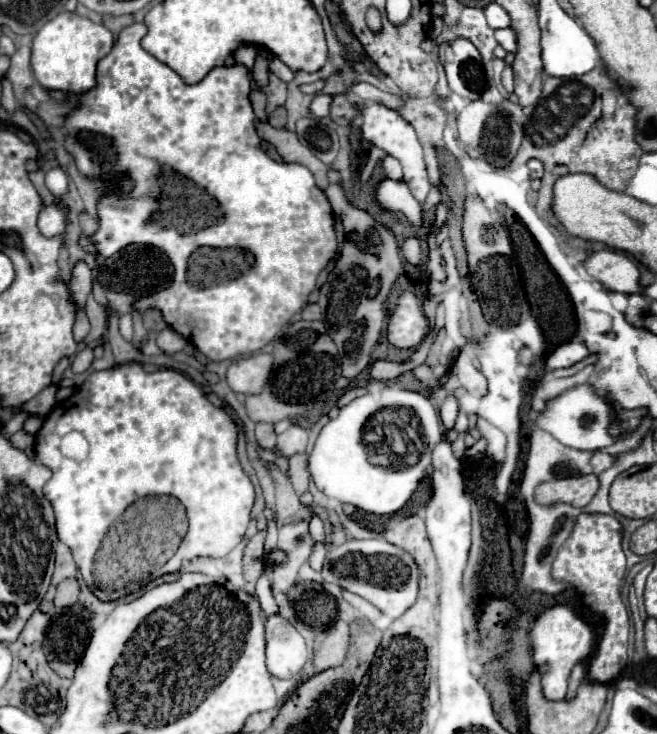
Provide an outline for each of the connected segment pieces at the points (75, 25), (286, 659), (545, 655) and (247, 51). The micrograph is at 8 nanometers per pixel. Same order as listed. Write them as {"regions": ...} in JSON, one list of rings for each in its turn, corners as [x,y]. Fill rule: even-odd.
{"regions":[[[[63,12],[49,20],[33,38],[31,44],[31,72],[43,90],[69,92],[79,96],[95,88],[97,62],[109,54],[113,46],[113,34],[97,22],[75,12]]],[[[281,616],[267,620],[267,670],[275,678],[291,678],[301,672],[307,660],[307,646],[301,634]]],[[[551,606],[547,608],[545,612],[541,612],[535,622],[531,624],[531,630],[529,630],[529,644],[533,648],[533,664],[535,668],[539,670],[539,676],[541,676],[541,690],[543,690],[543,696],[549,700],[549,702],[559,702],[559,700],[565,700],[567,696],[567,688],[569,688],[569,674],[571,670],[575,668],[575,664],[583,662],[595,648],[595,632],[591,626],[587,626],[587,622],[571,608],[571,606]],[[541,666],[547,666],[545,672],[541,672]]],[[[247,44],[239,46],[239,48],[237,48],[237,52],[235,52],[235,62],[237,62],[237,64],[241,64],[241,66],[245,66],[247,70],[251,70],[251,68],[253,68],[255,58],[257,58],[255,48],[253,48],[253,46],[247,46]]]]}

